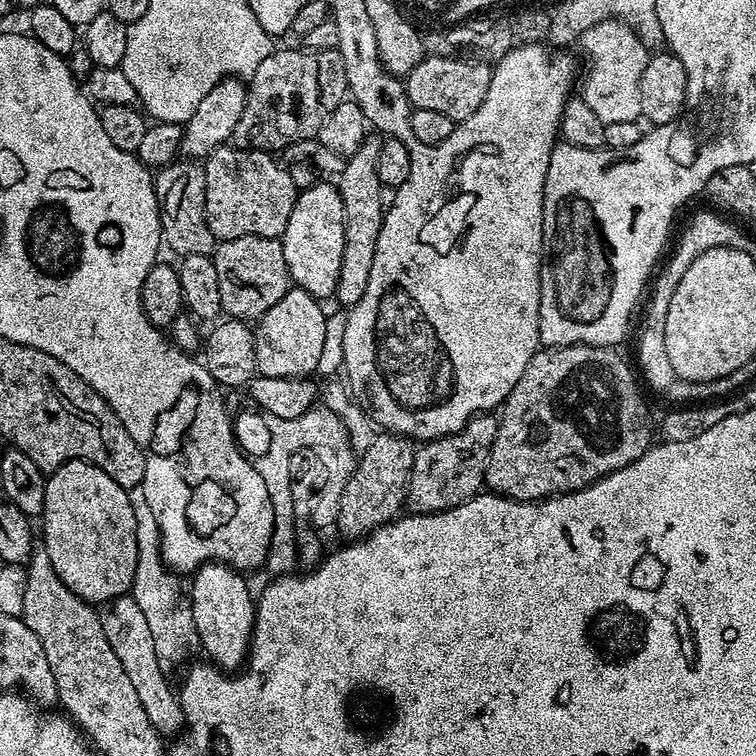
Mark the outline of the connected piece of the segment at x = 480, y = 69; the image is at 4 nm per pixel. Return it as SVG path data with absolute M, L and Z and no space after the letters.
M425 55L414 70L404 80L404 88L408 92L407 103L412 108L422 110L439 110L453 122L470 118L482 101L486 98L486 90L490 90L492 68L482 60L456 59L454 57L436 57Z

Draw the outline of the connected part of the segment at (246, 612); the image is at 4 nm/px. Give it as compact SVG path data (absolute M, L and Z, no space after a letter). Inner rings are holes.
M213 562L197 568L191 580L190 599L199 647L204 648L208 655L205 657L217 668L239 669L248 659L252 628L256 624L256 600L250 594L247 579L228 564Z

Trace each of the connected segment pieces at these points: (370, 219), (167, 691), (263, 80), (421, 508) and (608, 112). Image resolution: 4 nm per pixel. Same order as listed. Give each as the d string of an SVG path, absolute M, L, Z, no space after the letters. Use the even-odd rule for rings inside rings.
M370 134L353 156L344 161L344 168L338 173L338 187L344 211L344 245L342 246L342 270L338 270L338 282L334 300L343 306L351 306L366 294L366 281L374 266L374 249L378 247L378 234L382 230L386 211L386 187L378 176L378 154L382 150L379 135Z
M130 594L103 601L98 611L102 622L102 634L106 634L110 650L114 650L118 662L122 662L122 670L126 670L130 678L130 686L134 686L138 702L142 702L146 710L146 718L150 718L150 722L161 737L175 737L185 727L184 711L180 705L179 695L168 685L168 680L164 677L165 669L154 650L154 634L150 634L146 614L142 614L138 602L134 602Z
M277 47L250 73L246 87L246 110L238 118L238 126L234 126L231 143L273 154L294 142L316 139L322 122L349 95L346 62L334 48Z
M481 414L466 422L466 426L454 434L421 443L414 454L414 466L408 483L407 511L418 516L428 516L432 512L456 508L481 495L486 484L486 470L494 438L499 429L500 422L495 415Z
M611 17L586 29L578 39L578 46L582 48L587 68L580 82L581 99L584 99L604 125L639 121L642 104L639 83L651 56L649 48L627 23Z

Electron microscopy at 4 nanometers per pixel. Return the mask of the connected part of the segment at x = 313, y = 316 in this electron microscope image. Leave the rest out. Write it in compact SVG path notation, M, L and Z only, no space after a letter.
M289 287L282 302L274 302L254 328L256 338L256 370L262 376L308 378L320 364L328 344L328 320L319 299L306 290Z

